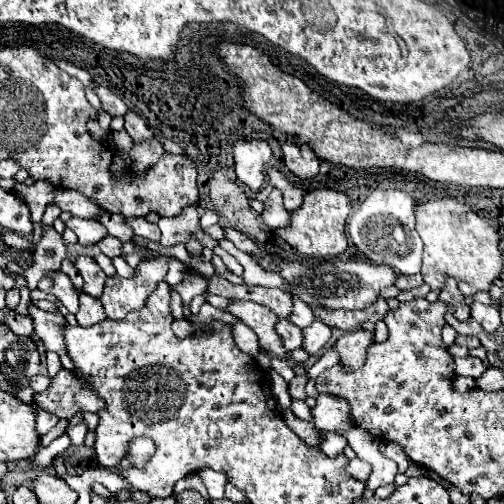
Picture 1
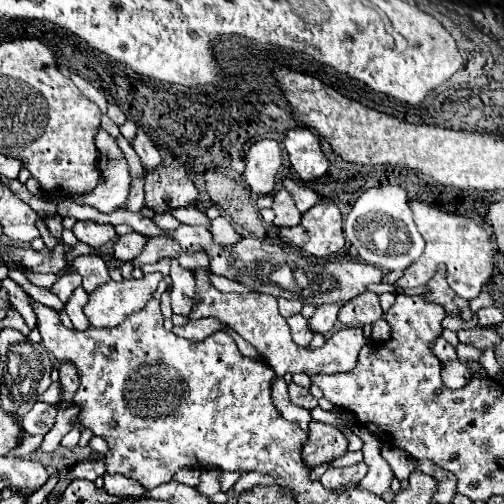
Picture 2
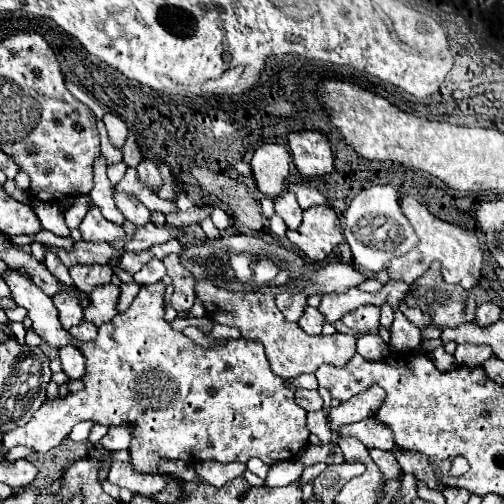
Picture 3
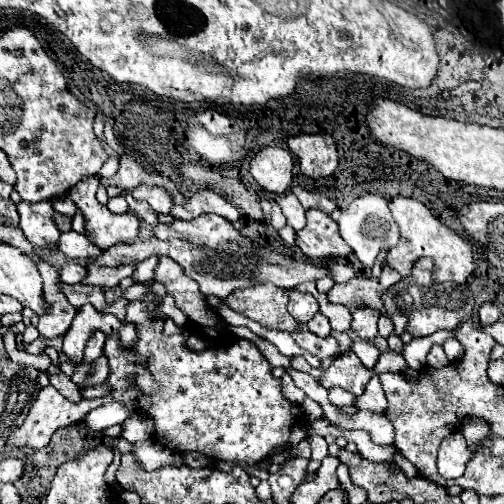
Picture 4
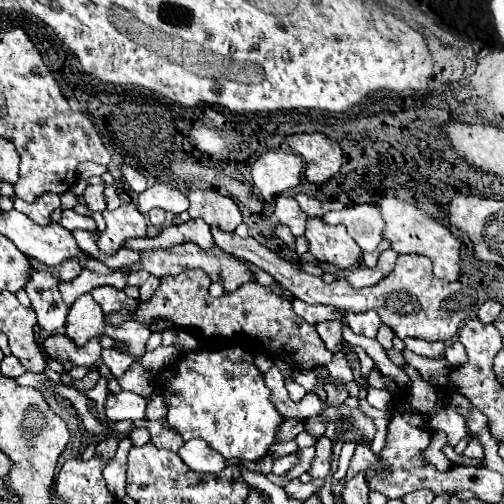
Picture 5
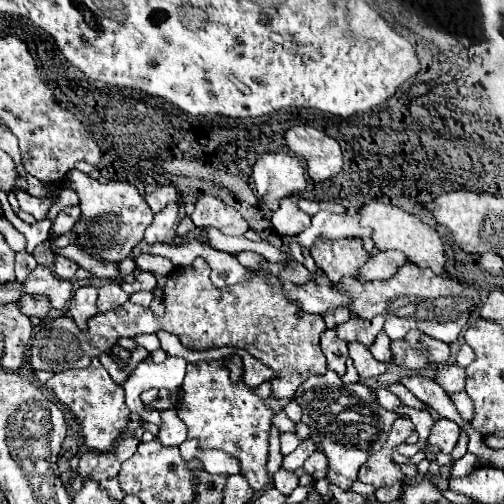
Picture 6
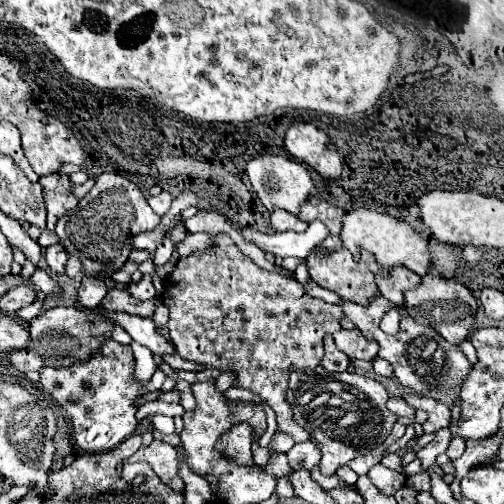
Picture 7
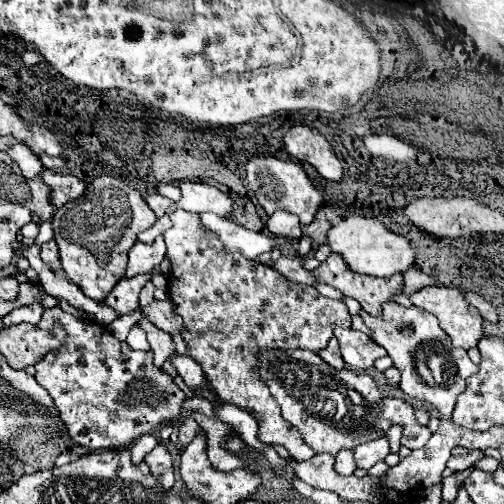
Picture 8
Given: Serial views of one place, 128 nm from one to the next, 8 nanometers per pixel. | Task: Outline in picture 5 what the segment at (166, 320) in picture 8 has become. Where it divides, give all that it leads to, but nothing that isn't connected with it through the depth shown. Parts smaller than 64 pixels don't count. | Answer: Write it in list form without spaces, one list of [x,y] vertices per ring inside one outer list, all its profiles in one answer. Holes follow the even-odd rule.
[[[100,286],[92,290],[92,296],[102,306],[104,314],[110,314],[120,308],[128,308],[128,296],[124,294],[124,290],[118,290],[112,286]]]

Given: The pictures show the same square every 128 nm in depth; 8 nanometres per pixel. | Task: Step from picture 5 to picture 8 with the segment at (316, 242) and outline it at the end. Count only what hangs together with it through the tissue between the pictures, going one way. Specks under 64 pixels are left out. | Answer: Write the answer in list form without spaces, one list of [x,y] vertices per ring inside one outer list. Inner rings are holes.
[[[330,254],[328,260],[314,270],[314,276],[318,278],[318,282],[334,286],[344,296],[358,300],[362,310],[372,316],[380,316],[382,304],[400,294],[404,286],[404,276],[400,272],[390,278],[354,274],[348,270],[344,260],[340,260],[338,254]]]

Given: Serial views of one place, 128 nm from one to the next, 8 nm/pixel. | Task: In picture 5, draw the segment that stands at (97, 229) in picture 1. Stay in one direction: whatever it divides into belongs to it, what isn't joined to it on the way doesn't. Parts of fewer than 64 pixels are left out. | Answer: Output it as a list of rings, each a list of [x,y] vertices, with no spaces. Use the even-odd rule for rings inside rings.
[[[132,200],[124,202],[118,210],[104,210],[102,216],[106,220],[106,230],[98,234],[96,244],[104,254],[116,254],[132,236],[146,236],[146,218]]]

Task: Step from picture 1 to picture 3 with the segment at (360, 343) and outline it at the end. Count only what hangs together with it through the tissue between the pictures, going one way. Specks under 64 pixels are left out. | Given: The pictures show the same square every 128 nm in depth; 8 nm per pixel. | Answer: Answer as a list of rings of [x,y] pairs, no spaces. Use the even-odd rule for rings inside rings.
[[[238,292],[238,330],[246,340],[254,340],[264,344],[266,356],[273,372],[282,378],[298,376],[300,372],[316,372],[322,364],[344,366],[356,354],[356,338],[350,334],[332,334],[332,336],[308,336],[298,324],[288,322],[276,306],[276,296],[272,292]]]

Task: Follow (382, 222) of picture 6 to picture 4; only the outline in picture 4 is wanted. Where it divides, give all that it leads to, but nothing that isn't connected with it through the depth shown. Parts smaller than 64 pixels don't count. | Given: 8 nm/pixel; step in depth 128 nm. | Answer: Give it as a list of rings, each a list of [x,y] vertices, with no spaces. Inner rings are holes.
[[[414,198],[390,200],[390,212],[400,228],[400,242],[388,252],[384,260],[386,264],[390,264],[402,276],[408,276],[412,262],[416,262],[422,256],[430,256],[434,260],[434,278],[438,282],[464,284],[468,280],[468,276],[474,272],[474,260],[472,260],[472,246],[464,238],[446,228],[440,220],[432,216],[432,212],[422,202]]]

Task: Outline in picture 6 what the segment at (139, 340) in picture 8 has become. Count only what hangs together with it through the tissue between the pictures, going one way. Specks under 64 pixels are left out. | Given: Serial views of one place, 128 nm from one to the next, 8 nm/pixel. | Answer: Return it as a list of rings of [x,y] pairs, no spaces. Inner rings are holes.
[[[168,356],[164,364],[154,364],[148,360],[142,360],[136,364],[134,372],[128,376],[128,380],[124,382],[124,390],[126,390],[126,404],[132,412],[138,412],[144,420],[160,426],[160,414],[146,414],[142,410],[142,400],[140,394],[148,388],[165,388],[173,390],[179,388],[186,374],[186,360],[182,358],[172,358]]]

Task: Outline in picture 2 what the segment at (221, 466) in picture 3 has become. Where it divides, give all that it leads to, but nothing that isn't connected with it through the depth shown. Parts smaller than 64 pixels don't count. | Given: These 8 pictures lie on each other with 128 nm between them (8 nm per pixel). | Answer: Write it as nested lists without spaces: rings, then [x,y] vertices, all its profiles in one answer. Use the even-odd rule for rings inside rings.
[[[212,466],[212,468],[204,468],[200,474],[200,484],[198,490],[202,490],[202,494],[212,496],[216,492],[220,492],[220,468]]]

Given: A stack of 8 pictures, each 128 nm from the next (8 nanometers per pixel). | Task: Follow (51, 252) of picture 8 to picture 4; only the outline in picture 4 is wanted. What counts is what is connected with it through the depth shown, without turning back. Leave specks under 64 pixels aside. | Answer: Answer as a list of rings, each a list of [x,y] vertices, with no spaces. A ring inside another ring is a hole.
[[[70,260],[70,262],[66,262],[58,272],[60,272],[60,278],[62,278],[64,284],[78,284],[78,282],[82,282],[82,278],[86,276],[86,266]]]

